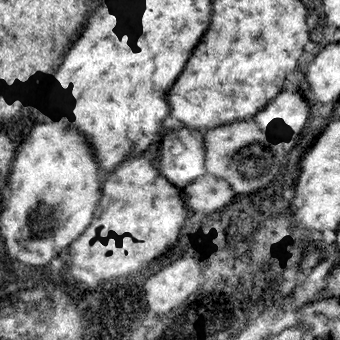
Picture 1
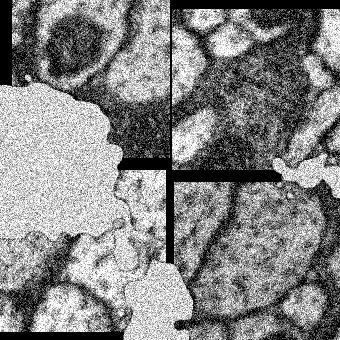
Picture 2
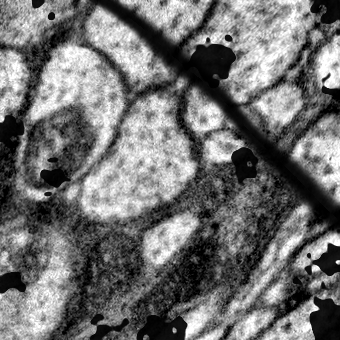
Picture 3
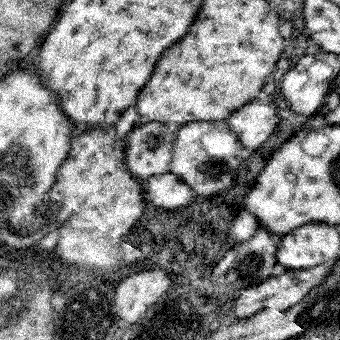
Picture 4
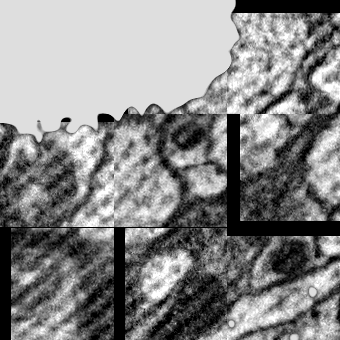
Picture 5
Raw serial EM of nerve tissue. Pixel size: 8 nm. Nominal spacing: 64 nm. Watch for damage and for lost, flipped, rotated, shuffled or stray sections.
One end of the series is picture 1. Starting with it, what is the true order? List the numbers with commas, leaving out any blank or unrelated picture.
1, 2, 3, 4, 5

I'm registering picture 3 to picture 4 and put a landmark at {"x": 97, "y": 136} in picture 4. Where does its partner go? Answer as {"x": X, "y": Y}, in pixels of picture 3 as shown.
{"x": 158, "y": 88}

